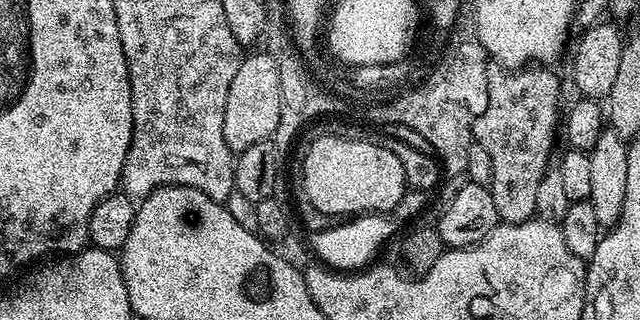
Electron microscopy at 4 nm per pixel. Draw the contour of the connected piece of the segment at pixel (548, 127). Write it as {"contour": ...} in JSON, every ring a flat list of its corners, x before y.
{"contour":[[490,68,487,107,474,119,473,140,491,155,495,211,505,223,527,221,536,214,538,188,551,168,549,156,557,137,559,141,562,78,549,69,552,68]]}

